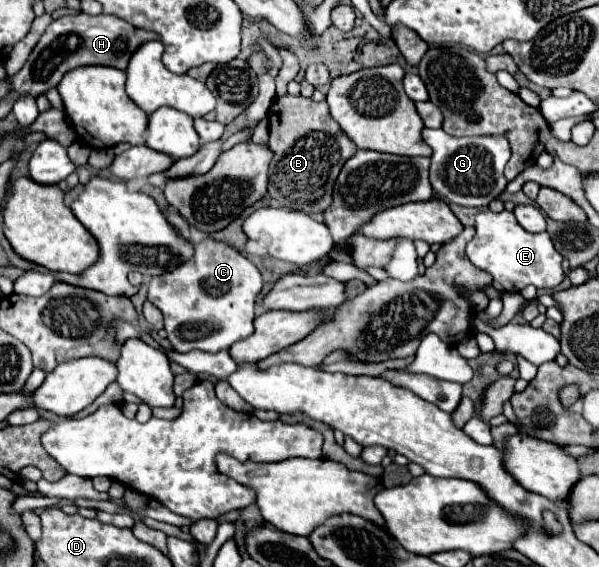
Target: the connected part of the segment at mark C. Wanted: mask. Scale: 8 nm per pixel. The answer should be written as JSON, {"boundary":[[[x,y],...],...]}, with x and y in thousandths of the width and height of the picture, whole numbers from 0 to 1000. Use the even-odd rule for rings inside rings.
{"boundary":[[[359,422],[326,429],[322,453],[249,499],[245,527],[272,552],[282,601],[299,623],[322,616],[362,623],[422,587],[426,527],[439,510],[432,474],[396,439]]]}

